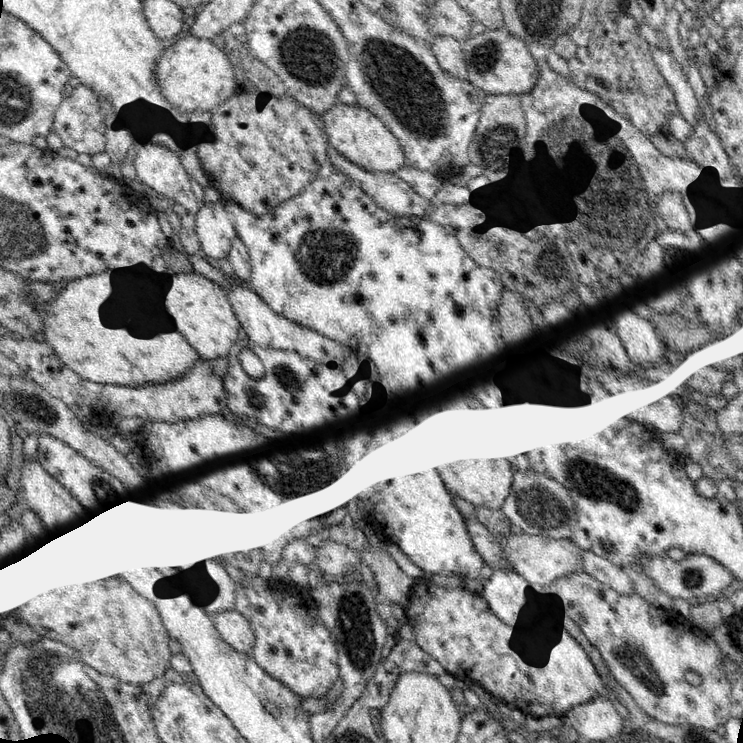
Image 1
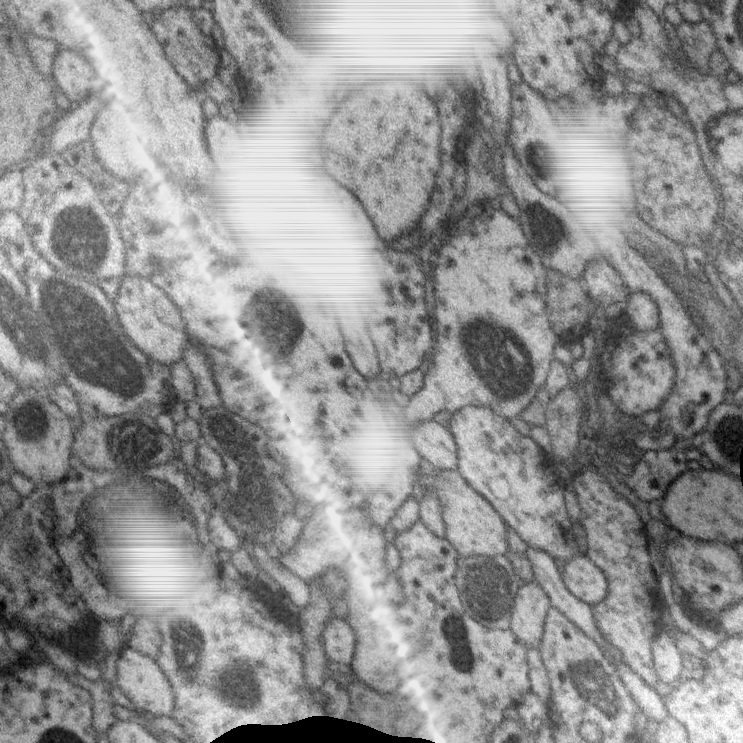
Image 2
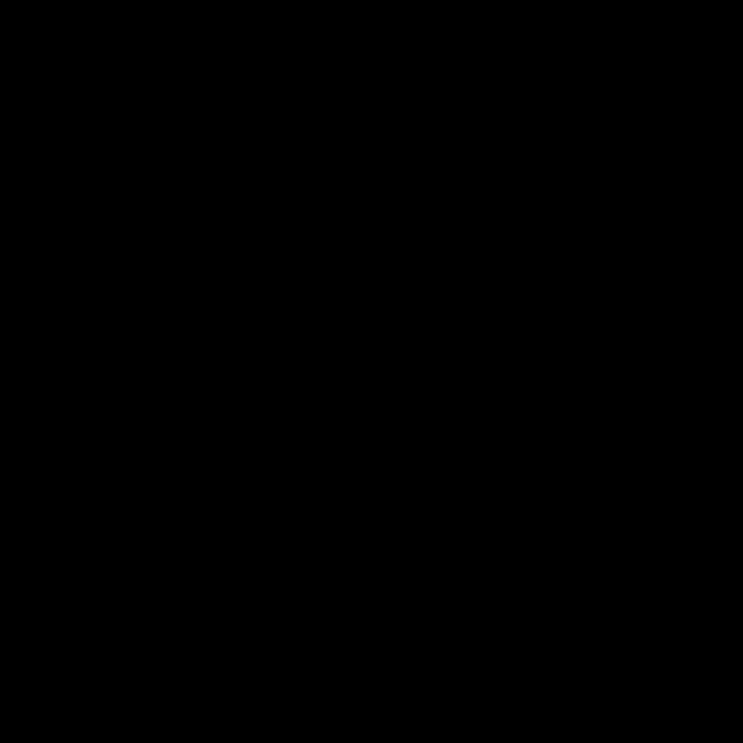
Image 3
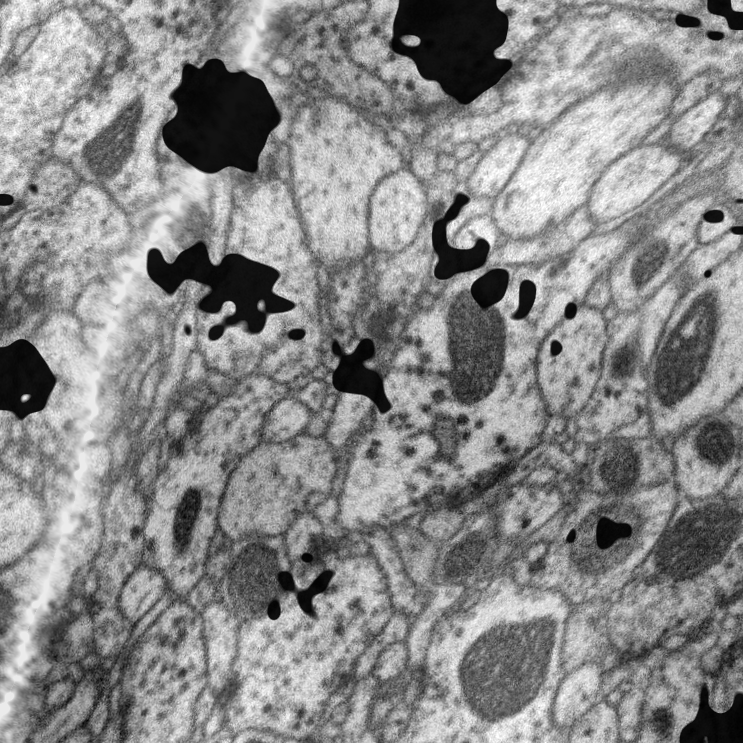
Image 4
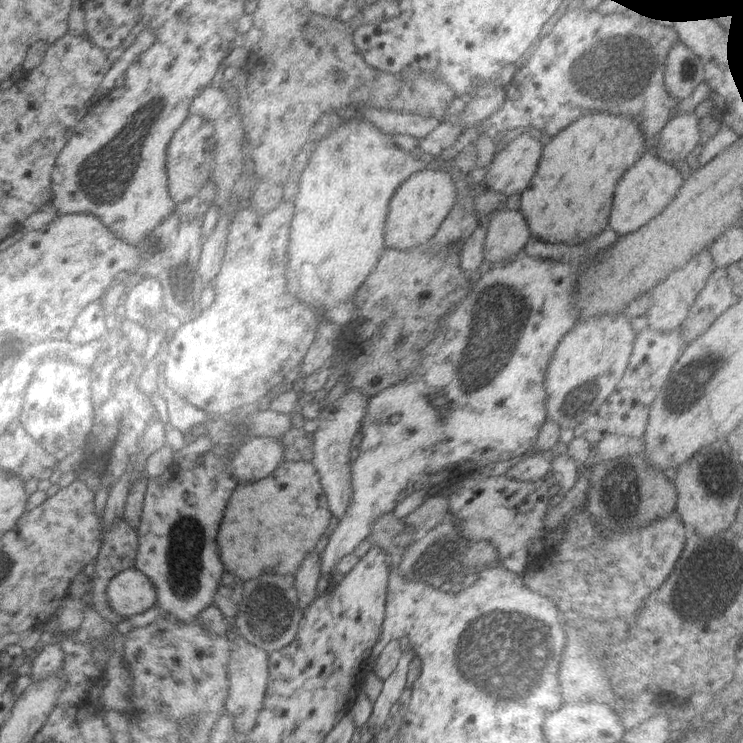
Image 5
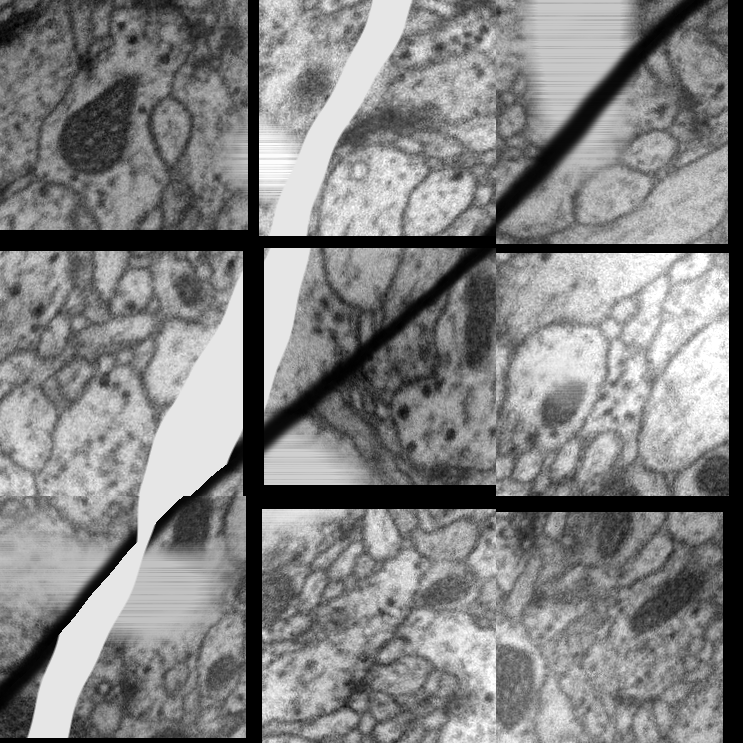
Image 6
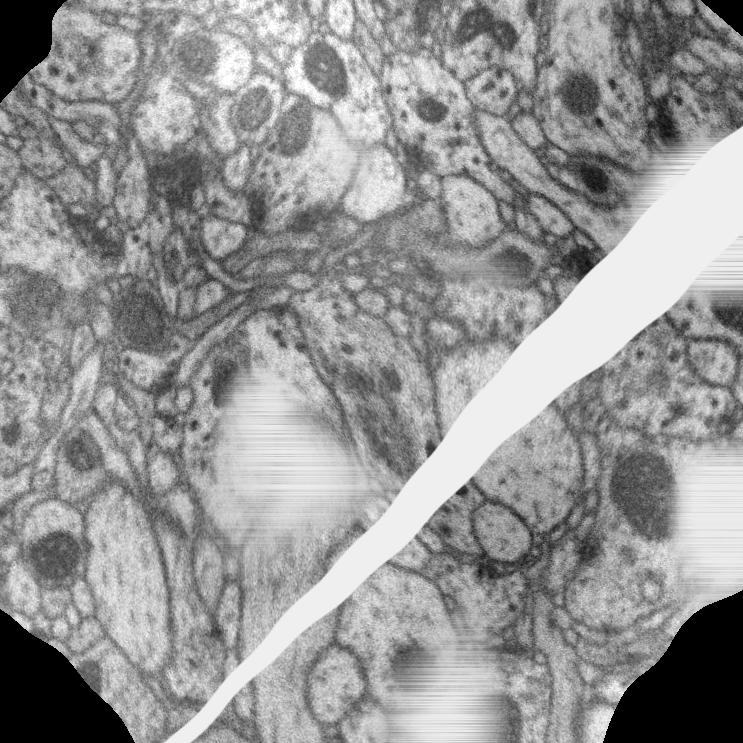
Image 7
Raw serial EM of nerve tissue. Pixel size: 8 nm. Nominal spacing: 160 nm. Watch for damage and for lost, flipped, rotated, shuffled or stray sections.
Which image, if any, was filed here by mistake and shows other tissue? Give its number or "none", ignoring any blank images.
none

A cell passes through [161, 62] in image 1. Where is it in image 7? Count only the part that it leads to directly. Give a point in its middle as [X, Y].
[334, 689]

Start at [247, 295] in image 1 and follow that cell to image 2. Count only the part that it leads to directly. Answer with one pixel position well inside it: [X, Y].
[359, 348]

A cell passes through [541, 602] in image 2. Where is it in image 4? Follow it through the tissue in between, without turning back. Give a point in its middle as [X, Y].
[222, 630]

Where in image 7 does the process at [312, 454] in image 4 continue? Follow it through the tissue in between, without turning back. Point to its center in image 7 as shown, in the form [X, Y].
[301, 171]

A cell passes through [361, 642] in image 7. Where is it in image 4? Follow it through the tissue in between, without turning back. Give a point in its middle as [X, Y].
[569, 156]

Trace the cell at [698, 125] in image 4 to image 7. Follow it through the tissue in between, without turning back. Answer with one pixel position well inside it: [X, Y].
[362, 724]

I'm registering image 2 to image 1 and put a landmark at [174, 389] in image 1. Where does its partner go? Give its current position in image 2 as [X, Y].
[420, 207]

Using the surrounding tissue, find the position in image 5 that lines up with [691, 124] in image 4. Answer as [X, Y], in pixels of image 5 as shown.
[679, 128]

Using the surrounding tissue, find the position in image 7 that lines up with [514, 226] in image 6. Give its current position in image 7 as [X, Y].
[376, 594]

